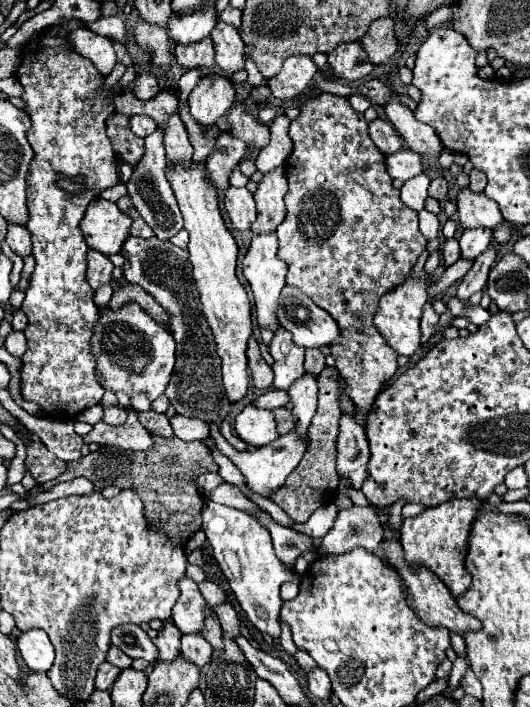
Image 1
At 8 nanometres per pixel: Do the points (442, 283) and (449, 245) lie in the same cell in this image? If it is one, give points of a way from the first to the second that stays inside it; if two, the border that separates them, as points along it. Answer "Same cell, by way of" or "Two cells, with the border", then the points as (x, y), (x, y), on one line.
Two cells, with the border (446, 268), (451, 267), (456, 261), (458, 261), (458, 259), (460, 259), (461, 256)

